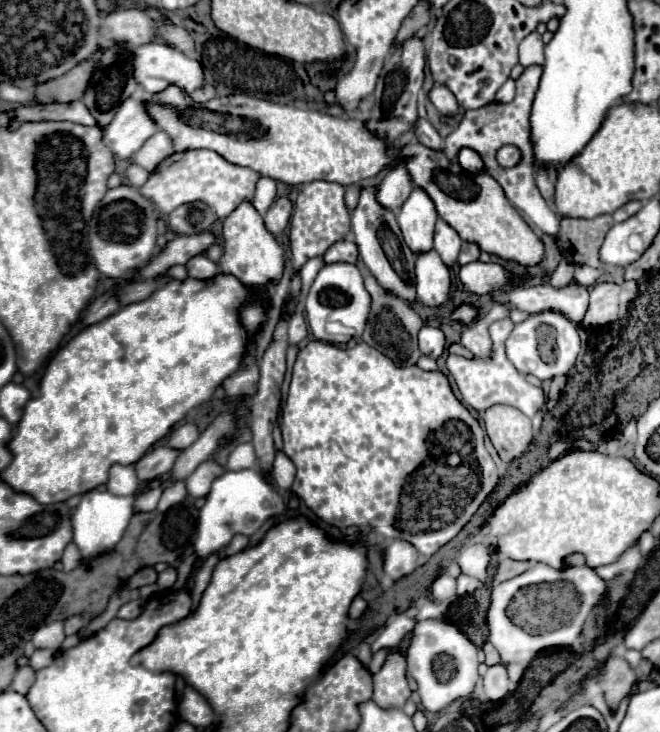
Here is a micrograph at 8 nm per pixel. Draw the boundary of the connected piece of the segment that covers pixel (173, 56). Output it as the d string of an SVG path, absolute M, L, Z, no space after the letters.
M152 42L146 46L138 46L134 50L134 80L150 94L158 94L162 90L166 90L168 86L178 86L186 92L192 92L196 88L200 88L204 84L204 70L202 64L190 56L186 56L184 52L168 46L168 44L160 44L160 42Z

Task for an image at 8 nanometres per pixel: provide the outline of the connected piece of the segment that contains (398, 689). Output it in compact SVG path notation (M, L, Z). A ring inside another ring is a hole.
M400 650L388 654L386 664L374 674L374 696L372 700L380 708L402 708L410 698L412 690L406 680L406 658Z

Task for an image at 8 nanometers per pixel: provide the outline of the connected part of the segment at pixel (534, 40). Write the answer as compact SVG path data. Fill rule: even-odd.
M530 32L520 44L520 64L522 66L542 64L542 50L544 50L542 36L538 32Z

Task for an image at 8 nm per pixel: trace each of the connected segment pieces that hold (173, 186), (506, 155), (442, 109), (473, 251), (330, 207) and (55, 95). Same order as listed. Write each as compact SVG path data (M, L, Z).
M186 150L168 156L160 166L150 174L148 182L140 188L140 194L156 204L160 214L170 214L174 208L204 200L220 218L226 218L240 202L254 198L254 188L258 182L258 172L236 166L216 154L214 150Z
M502 146L498 152L496 152L496 160L500 166L514 166L520 162L520 154L518 154L518 148L516 146Z
M434 84L428 92L428 98L442 116L454 116L458 112L458 102L444 84Z
M464 242L464 244L462 244L462 250L460 250L458 264L464 266L464 264L468 264L468 262L478 260L478 256L480 256L480 248L478 248L478 244L474 244L474 242Z
M324 180L302 186L290 220L290 246L292 246L294 270L300 270L308 258L322 256L336 240L348 238L350 214L344 206L344 190L346 190L344 186L338 186L334 182L324 182Z
M86 60L82 64L78 64L74 70L70 70L68 74L64 74L62 78L38 84L36 88L36 100L40 104L46 102L74 102L74 100L82 100L90 78L94 74L94 60Z

